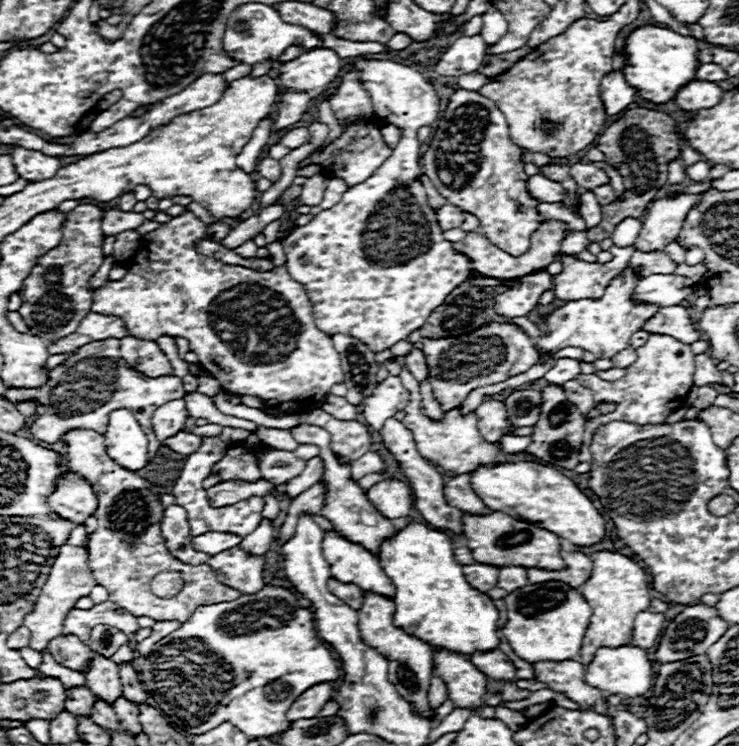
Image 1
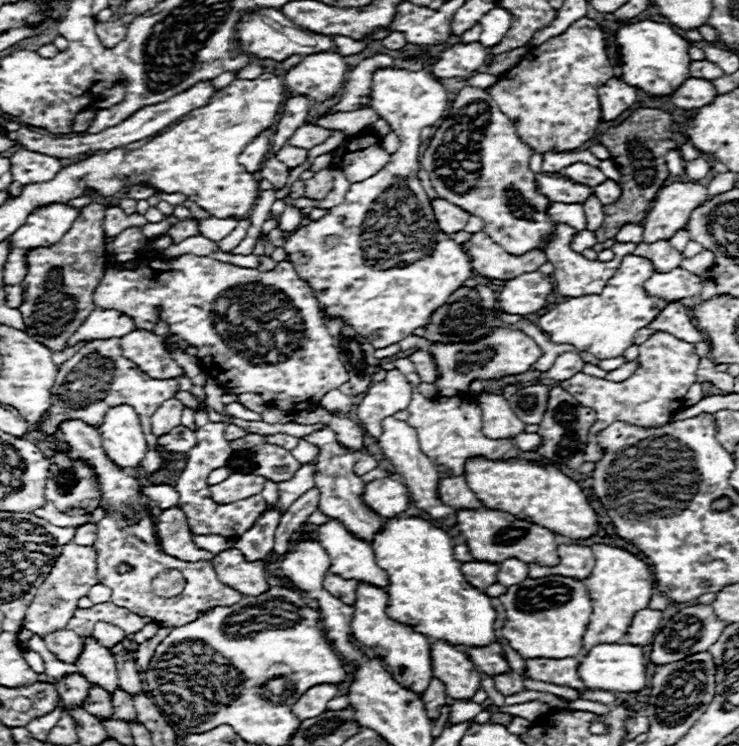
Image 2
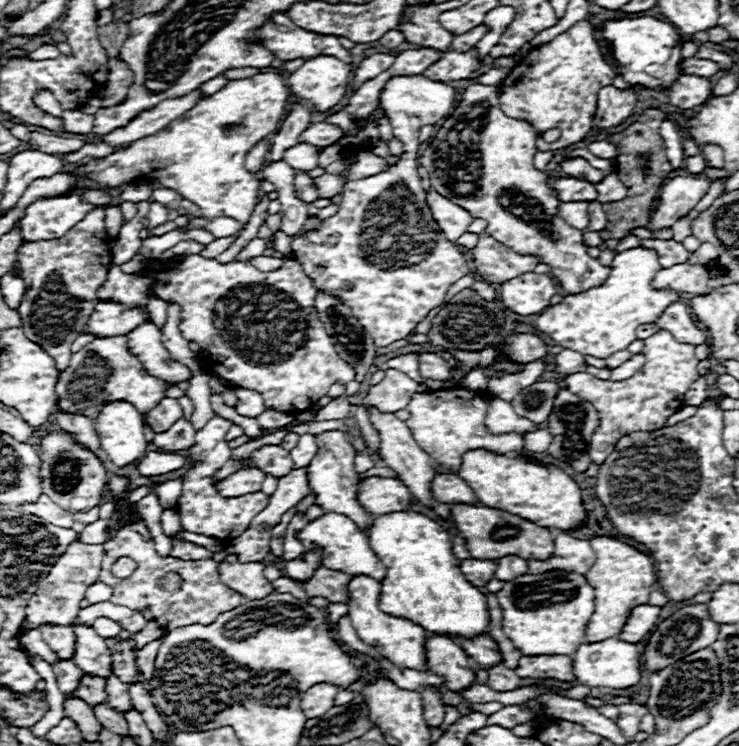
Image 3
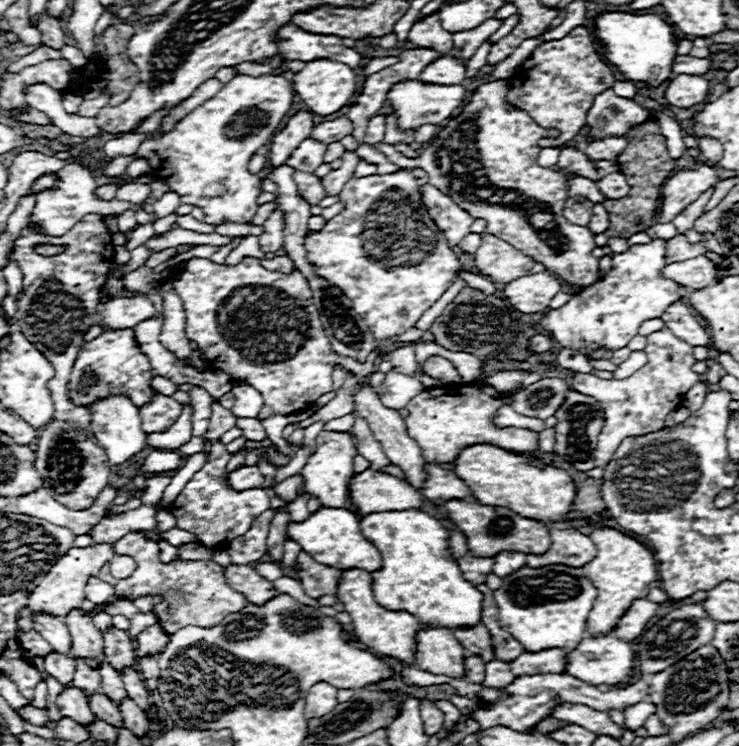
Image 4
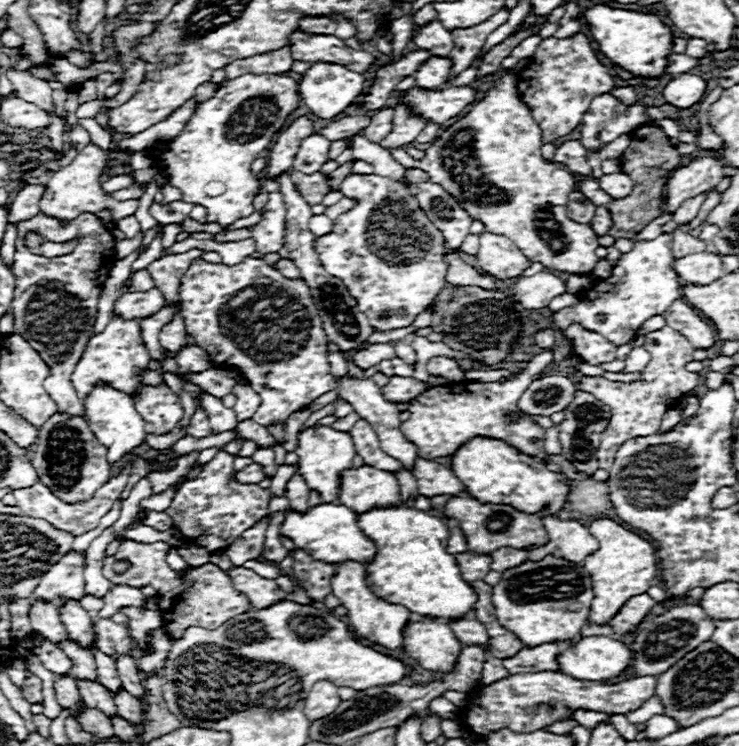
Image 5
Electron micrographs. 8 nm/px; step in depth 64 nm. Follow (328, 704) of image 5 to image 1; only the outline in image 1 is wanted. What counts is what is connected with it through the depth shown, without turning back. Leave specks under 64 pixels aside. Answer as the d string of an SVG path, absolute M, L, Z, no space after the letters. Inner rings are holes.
M318 684L312 686L310 690L302 692L294 704L288 710L288 718L290 720L300 720L300 718L314 718L324 704L334 696L334 688L330 684Z

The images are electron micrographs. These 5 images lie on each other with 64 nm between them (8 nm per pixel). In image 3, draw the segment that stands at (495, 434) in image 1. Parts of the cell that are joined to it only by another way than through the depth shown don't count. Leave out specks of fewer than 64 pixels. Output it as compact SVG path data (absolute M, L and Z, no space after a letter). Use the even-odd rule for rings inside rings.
M494 396L490 400L490 408L486 414L486 428L492 434L504 434L504 432L534 432L538 430L540 424L518 416L512 410L510 402L500 400L498 396Z

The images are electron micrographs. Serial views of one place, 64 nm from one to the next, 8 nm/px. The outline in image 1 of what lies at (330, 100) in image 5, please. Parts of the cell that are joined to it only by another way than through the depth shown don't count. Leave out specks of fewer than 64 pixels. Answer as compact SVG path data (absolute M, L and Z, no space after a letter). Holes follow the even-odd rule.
M330 48L304 52L292 62L282 64L280 84L294 92L322 96L342 74L342 58Z

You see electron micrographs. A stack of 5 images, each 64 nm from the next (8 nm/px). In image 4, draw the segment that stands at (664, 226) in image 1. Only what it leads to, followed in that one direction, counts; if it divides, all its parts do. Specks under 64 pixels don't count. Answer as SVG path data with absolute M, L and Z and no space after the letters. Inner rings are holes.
M698 164L690 170L678 170L662 186L662 204L656 222L670 222L702 192L718 182L718 174L710 164Z

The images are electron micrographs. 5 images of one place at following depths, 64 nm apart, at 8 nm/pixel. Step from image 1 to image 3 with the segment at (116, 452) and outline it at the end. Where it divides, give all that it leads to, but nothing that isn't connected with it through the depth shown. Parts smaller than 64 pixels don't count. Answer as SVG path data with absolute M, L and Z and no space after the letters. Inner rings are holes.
M108 402L94 420L94 430L114 466L132 464L146 452L142 416L130 402Z

